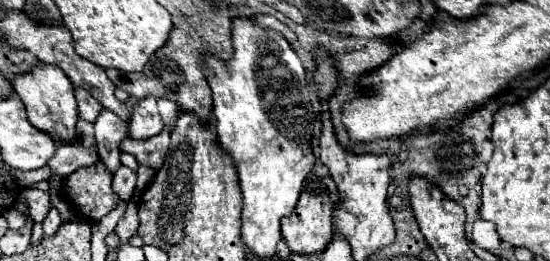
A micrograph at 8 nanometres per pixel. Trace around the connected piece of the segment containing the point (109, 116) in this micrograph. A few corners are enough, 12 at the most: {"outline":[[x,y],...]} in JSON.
{"outline":[[102,108],[94,122],[100,160],[120,166],[120,142],[128,124]]}

